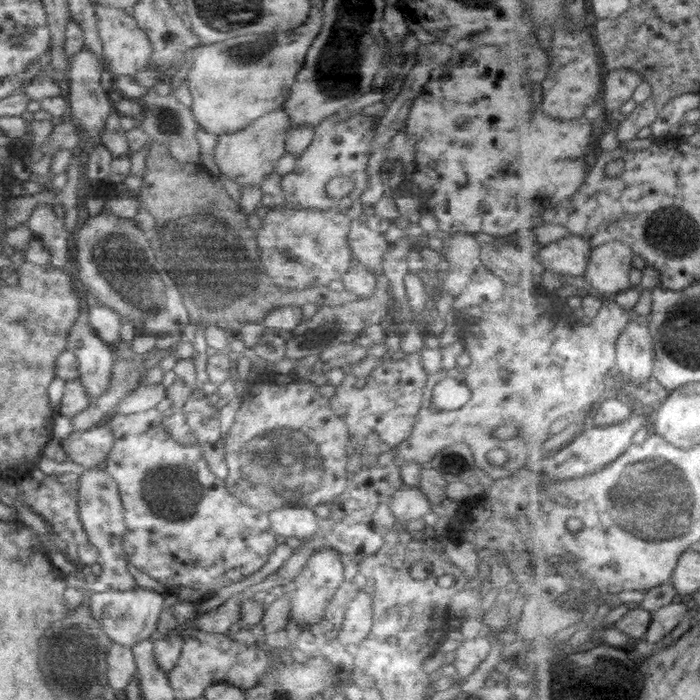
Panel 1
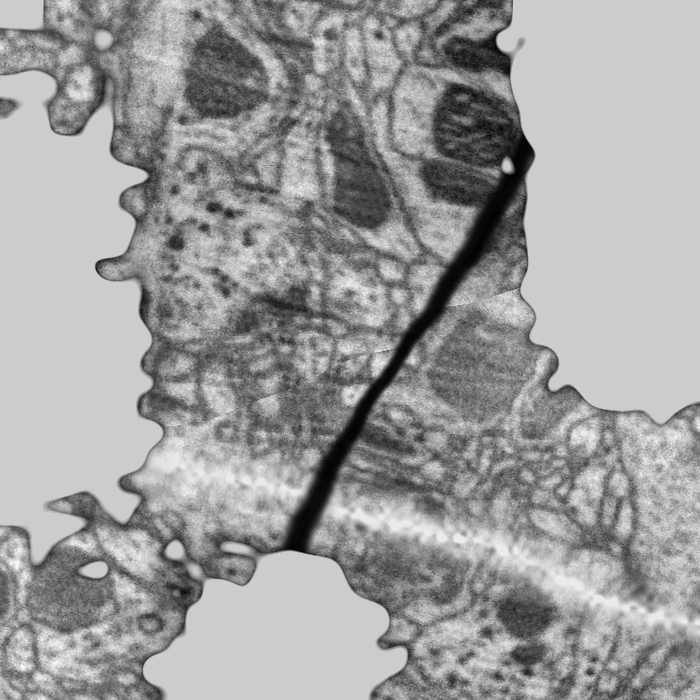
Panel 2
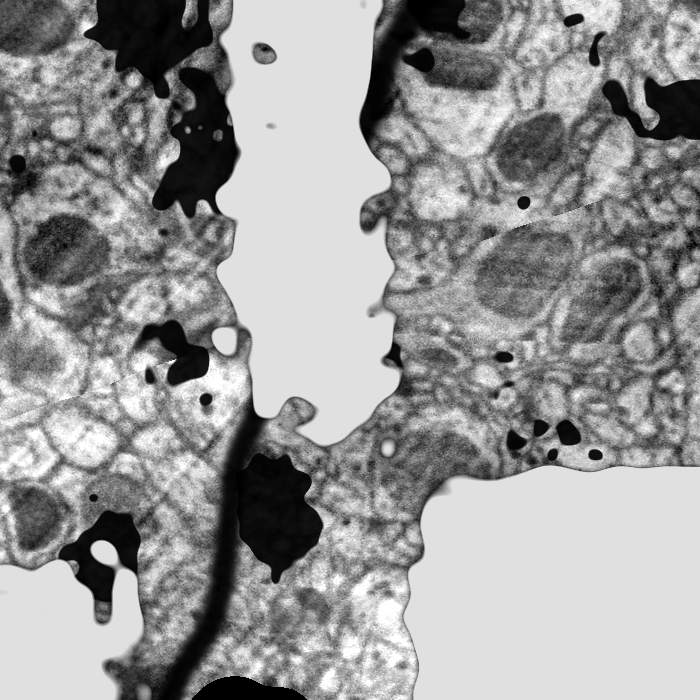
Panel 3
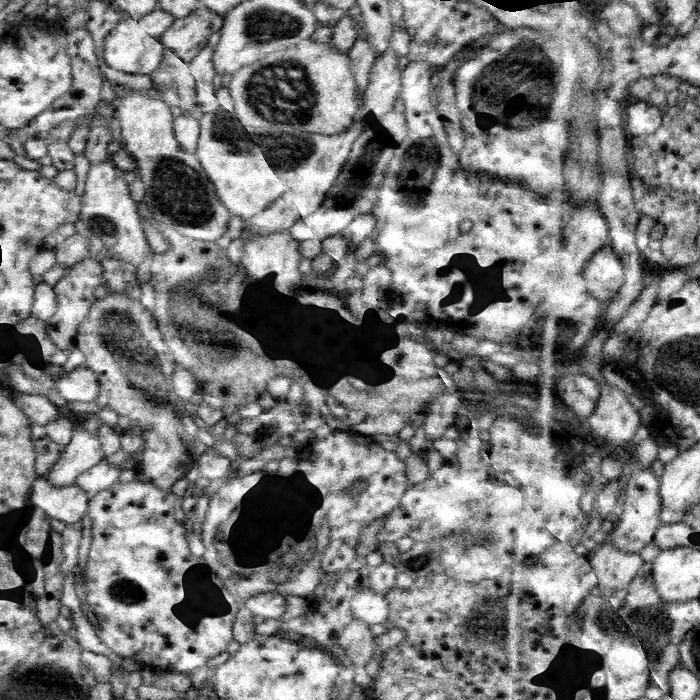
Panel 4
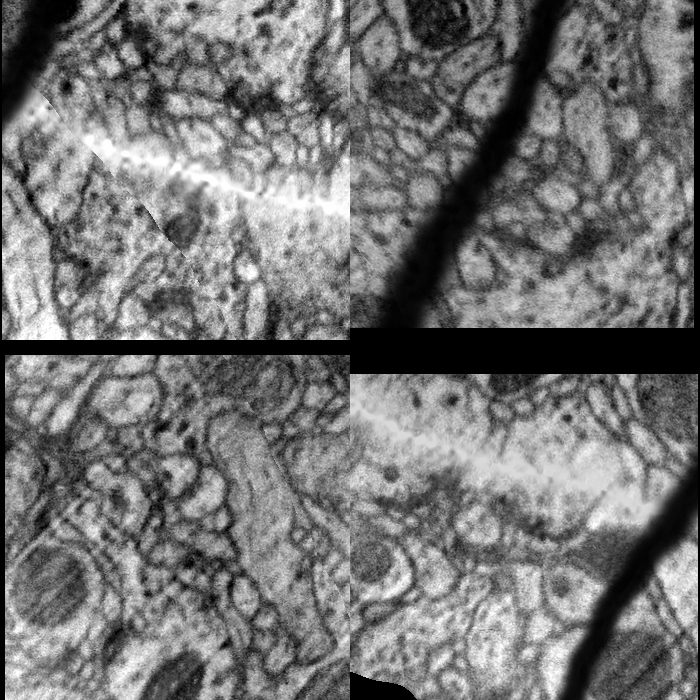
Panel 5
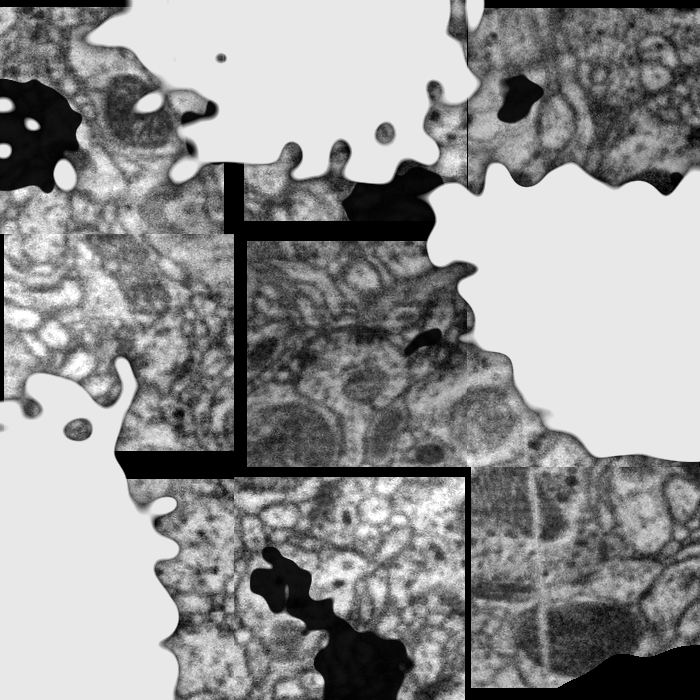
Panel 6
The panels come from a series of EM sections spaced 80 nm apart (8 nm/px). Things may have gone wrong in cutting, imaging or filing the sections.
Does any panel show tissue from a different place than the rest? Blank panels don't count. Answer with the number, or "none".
5

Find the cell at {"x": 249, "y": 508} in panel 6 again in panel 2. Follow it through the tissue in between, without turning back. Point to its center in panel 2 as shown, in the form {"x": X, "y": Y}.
{"x": 417, "y": 558}

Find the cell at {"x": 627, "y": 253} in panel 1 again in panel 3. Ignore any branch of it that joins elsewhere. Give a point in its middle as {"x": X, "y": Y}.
{"x": 141, "y": 305}

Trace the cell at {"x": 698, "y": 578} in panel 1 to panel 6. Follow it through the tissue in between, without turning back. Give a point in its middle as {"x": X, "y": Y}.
{"x": 684, "y": 498}

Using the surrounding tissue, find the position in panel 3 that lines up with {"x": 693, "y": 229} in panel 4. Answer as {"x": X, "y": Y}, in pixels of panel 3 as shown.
{"x": 90, "y": 112}

